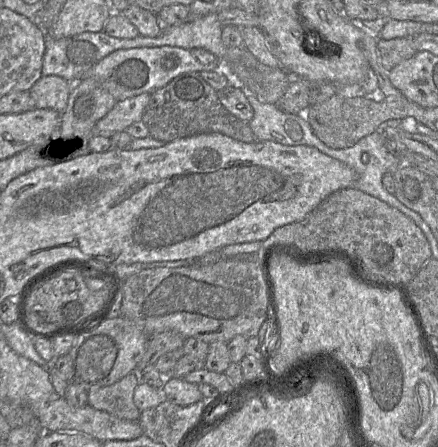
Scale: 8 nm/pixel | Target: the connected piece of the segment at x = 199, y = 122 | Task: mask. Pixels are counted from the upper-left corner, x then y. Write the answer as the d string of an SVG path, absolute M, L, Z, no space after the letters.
M187 72L151 93L142 121L149 135L165 143L200 133L222 133L233 139L252 143L259 141L249 123L239 120L221 104L218 92L202 77L201 72Z

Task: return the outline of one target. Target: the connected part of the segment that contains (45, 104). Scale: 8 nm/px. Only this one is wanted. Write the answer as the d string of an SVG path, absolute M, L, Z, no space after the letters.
M41 76L29 89L36 109L51 109L63 113L74 83L59 76Z

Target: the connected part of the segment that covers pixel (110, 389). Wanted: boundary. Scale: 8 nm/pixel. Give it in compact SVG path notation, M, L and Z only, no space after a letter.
M132 372L112 385L92 388L88 391L88 405L120 419L139 421L141 411L133 399L139 383L138 373Z

